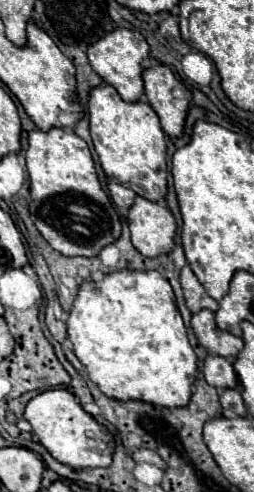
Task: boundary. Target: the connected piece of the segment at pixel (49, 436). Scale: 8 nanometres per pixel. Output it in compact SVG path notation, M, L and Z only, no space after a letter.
M66 388L46 390L34 396L26 406L24 418L32 424L34 440L40 442L58 462L74 470L106 468L112 464L114 436L106 430L106 426L98 424L88 412L84 412L74 394L70 394Z

